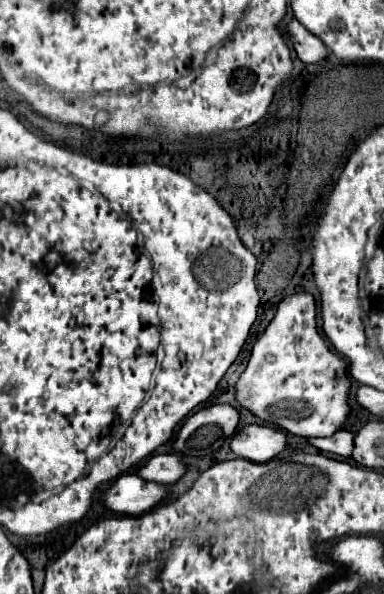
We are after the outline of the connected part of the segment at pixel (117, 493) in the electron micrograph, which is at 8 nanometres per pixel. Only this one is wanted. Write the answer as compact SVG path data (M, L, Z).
M123 474L103 492L101 500L111 512L139 516L163 500L165 492L167 490L161 484L145 482L137 474Z

